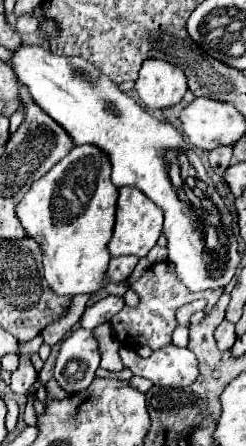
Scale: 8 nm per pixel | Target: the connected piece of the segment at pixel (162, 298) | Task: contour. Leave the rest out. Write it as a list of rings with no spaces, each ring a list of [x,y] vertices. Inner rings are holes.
[[[167,260],[153,264],[137,282],[131,284],[131,288],[139,296],[139,304],[135,308],[123,306],[123,310],[117,316],[113,316],[111,324],[113,324],[115,336],[121,342],[121,346],[131,346],[131,348],[151,346],[153,350],[159,350],[159,348],[163,348],[165,344],[171,342],[171,334],[177,326],[175,312],[177,312],[179,306],[183,306],[187,302],[193,302],[197,298],[205,298],[209,302],[209,306],[213,308],[215,302],[219,300],[219,296],[223,294],[223,290],[207,290],[207,292],[201,292],[201,294],[189,292],[185,288],[185,284],[181,284],[177,280],[177,274],[173,272],[173,264],[167,262]]]

